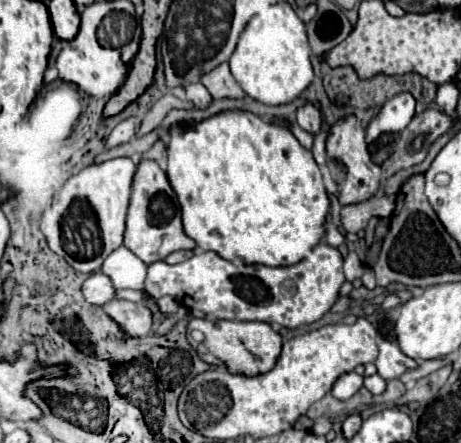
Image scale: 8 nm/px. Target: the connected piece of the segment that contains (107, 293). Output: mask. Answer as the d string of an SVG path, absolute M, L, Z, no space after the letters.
M100 271L92 273L92 275L84 281L82 293L84 293L86 303L90 303L90 305L100 305L100 307L104 307L108 301L114 299L114 287L112 287L110 279L108 279L104 273L100 273Z

